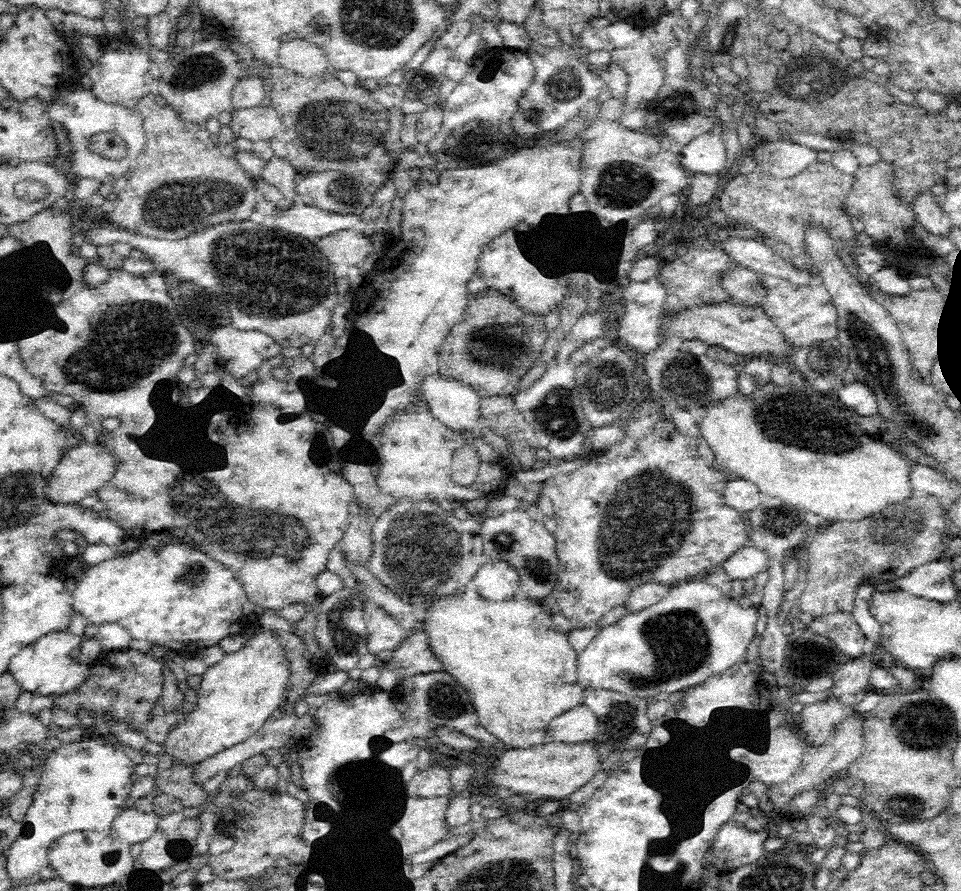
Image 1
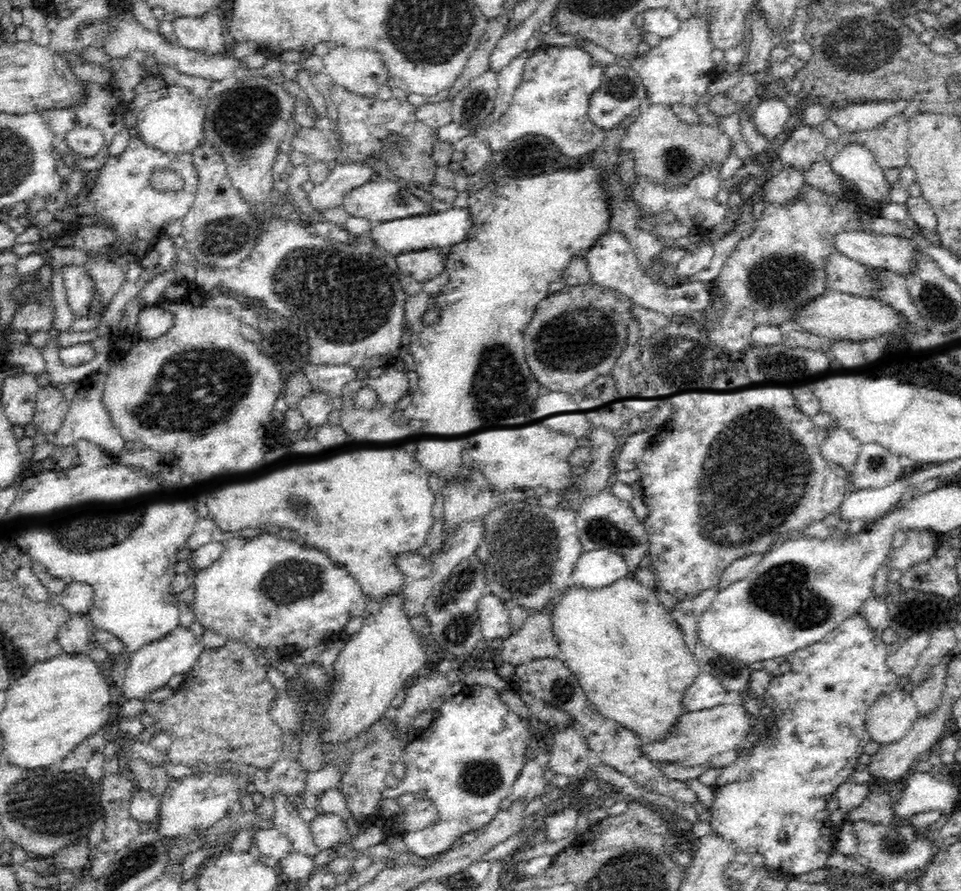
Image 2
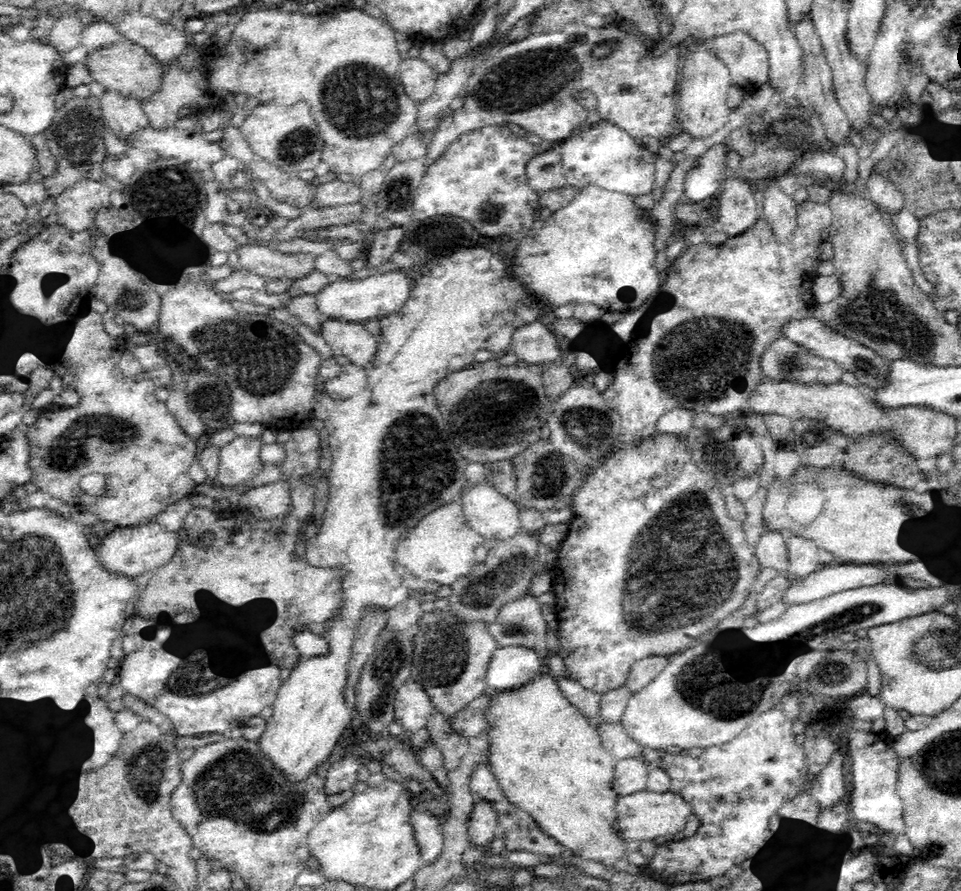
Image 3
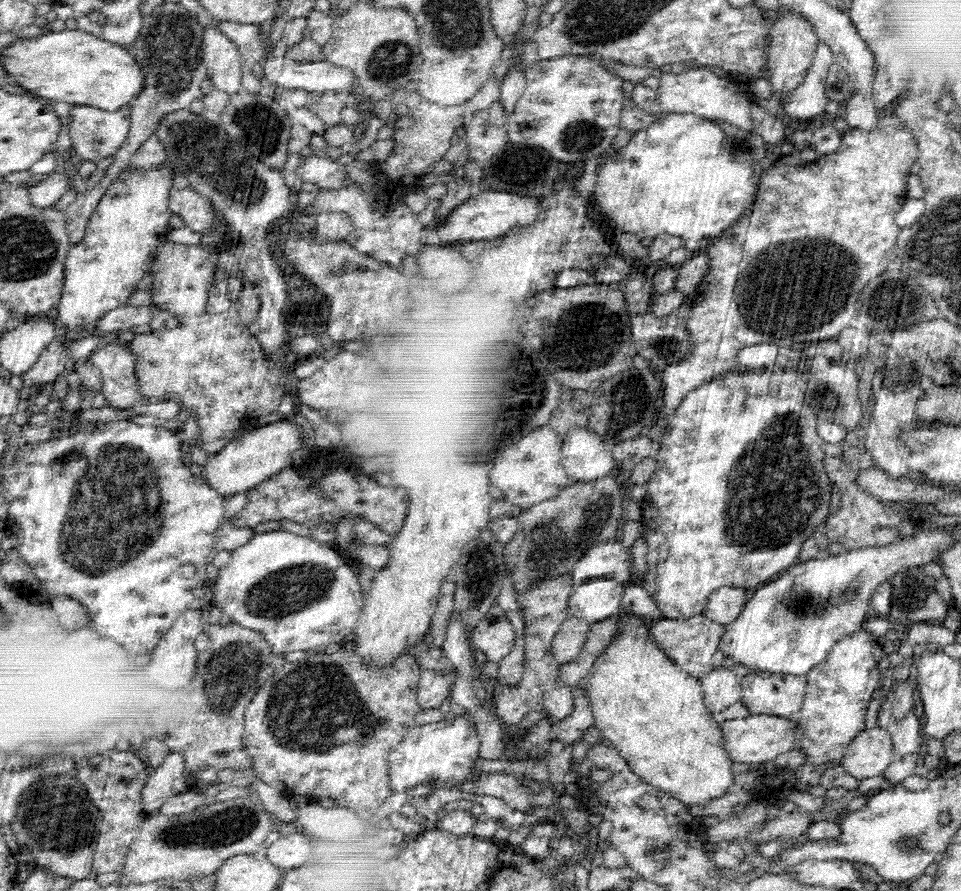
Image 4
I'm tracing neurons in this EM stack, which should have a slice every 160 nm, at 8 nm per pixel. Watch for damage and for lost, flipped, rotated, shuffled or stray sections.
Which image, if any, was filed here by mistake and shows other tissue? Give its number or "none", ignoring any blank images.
none

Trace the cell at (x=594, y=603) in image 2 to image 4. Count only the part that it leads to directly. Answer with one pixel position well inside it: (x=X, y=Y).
(x=654, y=713)

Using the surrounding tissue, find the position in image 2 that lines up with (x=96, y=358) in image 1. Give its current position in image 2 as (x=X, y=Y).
(x=182, y=408)

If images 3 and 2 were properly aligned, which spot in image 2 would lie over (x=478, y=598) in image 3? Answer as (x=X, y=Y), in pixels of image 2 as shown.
(x=561, y=506)

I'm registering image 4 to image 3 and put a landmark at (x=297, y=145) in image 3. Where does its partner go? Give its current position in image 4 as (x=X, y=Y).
(x=389, y=69)

